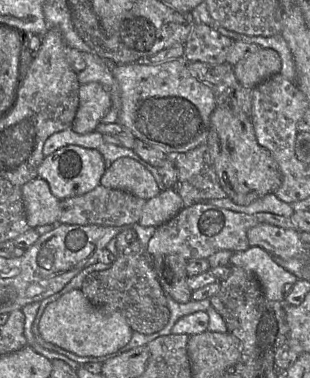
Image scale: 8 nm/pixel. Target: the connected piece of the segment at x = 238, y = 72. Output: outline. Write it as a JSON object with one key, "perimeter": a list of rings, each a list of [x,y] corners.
{"perimeter":[[[262,47],[233,66],[237,81],[247,88],[254,88],[272,75],[280,73],[280,69],[279,54],[273,49]]]}

